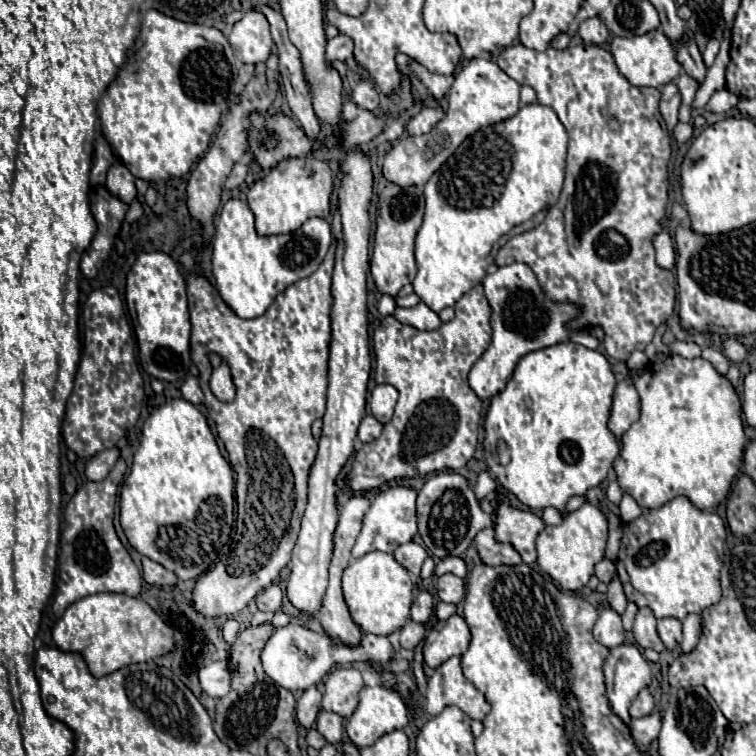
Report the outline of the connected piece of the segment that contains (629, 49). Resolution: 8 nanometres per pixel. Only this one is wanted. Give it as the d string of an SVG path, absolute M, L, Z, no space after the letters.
M651 30L651 32L643 34L643 36L633 36L633 38L613 38L611 54L615 58L615 64L617 64L619 72L633 86L661 88L667 82L671 82L673 78L677 78L679 72L681 72L681 64L675 58L675 46L659 30Z

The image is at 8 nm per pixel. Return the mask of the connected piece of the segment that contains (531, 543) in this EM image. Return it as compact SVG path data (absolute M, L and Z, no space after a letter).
M497 492L497 510L495 510L495 540L511 544L525 564L535 562L535 538L543 530L543 520L529 512L519 510L509 504L509 498Z

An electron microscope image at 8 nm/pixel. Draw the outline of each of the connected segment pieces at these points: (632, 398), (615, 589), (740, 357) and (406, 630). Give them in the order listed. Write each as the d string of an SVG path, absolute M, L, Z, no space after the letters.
M625 378L617 384L615 394L613 394L613 408L611 408L611 418L609 418L609 430L621 438L623 432L639 418L641 404L639 404L639 394L631 378Z
M615 576L609 584L607 584L607 600L609 600L609 606L615 610L615 612L625 612L625 606L627 606L627 598L623 594L623 586L619 582L619 576Z
M727 338L723 340L723 348L725 348L725 356L731 362L743 362L749 356L749 350L737 340L737 338Z
M409 620L409 622L401 628L401 638L399 638L401 648L405 648L405 650L413 650L413 648L423 640L423 634L425 634L423 624L417 624L417 622Z

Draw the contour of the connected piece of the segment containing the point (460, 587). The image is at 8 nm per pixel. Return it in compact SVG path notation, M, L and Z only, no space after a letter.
M443 574L437 578L437 596L443 602L459 604L465 596L465 582L455 574Z

